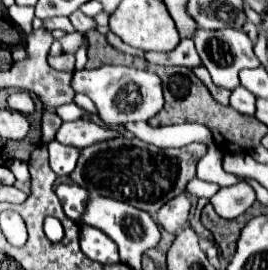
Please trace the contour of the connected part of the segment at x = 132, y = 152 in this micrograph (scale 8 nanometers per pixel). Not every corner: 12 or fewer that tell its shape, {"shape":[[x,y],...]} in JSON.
{"shape":[[133,135],[85,147],[71,179],[155,215],[207,147]]}

